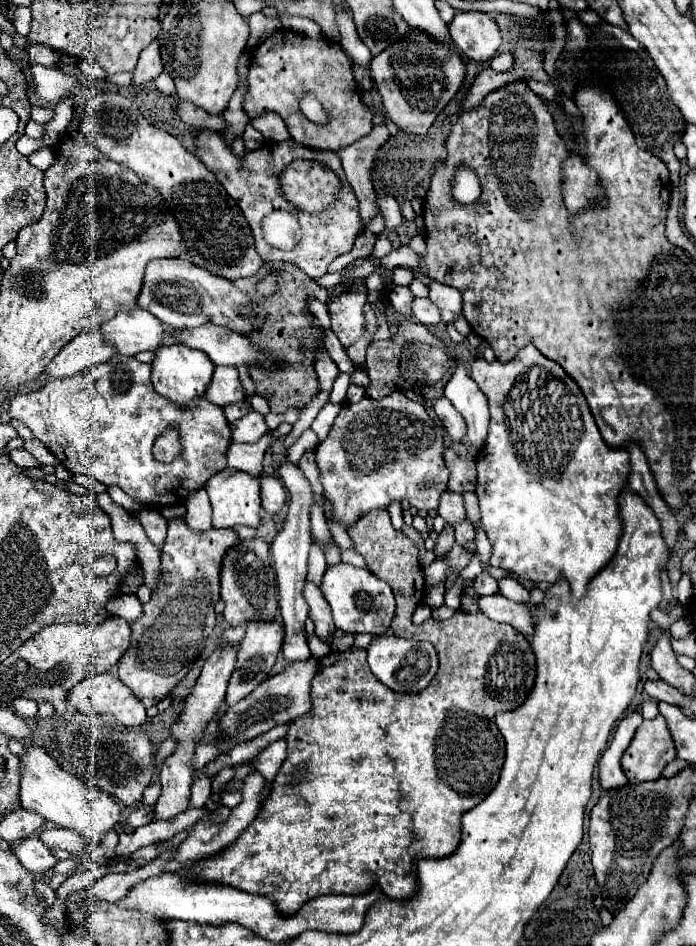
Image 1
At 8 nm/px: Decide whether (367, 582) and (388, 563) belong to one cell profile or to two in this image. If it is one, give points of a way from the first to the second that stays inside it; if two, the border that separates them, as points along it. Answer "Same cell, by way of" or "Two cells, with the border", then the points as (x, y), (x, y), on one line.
Two cells, with the border (366, 568), (373, 575), (379, 577), (379, 579), (386, 581), (394, 593), (396, 610), (389, 633)

